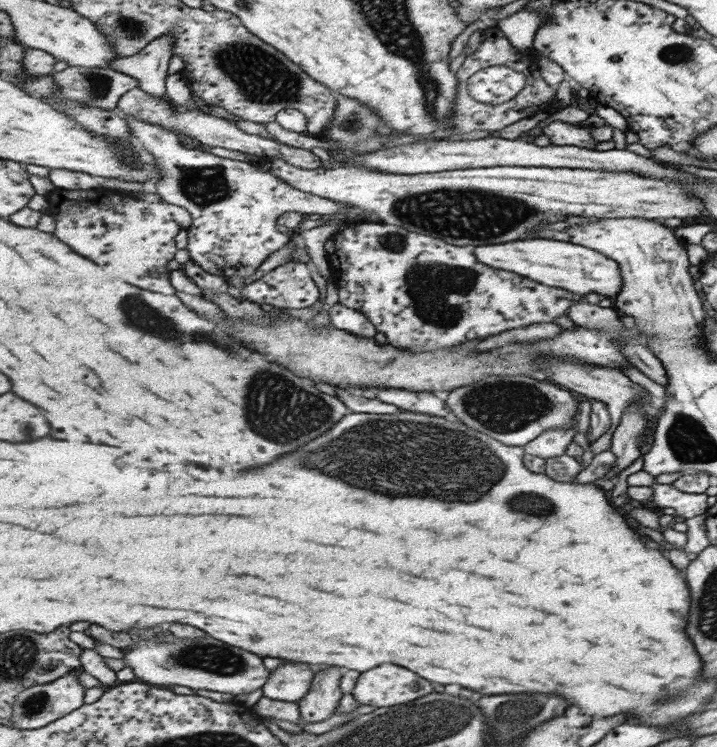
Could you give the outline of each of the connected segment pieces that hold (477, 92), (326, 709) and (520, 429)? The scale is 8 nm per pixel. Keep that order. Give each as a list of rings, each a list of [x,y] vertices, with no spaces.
[[[497,65],[476,72],[469,83],[469,93],[488,105],[505,105],[525,88],[527,76],[512,68]]]
[[[329,666],[315,674],[307,696],[299,701],[302,722],[322,722],[336,715],[343,696],[341,678],[345,668]]]
[[[489,376],[475,384],[475,392],[473,386],[465,386],[449,394],[446,403],[458,420],[509,446],[524,447],[553,428],[572,429],[581,412],[574,391],[527,376]]]

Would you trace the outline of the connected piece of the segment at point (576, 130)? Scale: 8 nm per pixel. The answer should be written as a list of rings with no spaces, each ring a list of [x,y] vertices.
[[[554,121],[545,126],[542,132],[555,146],[579,146],[581,148],[597,149],[600,142],[592,136],[591,126],[585,124],[571,125],[569,122]]]

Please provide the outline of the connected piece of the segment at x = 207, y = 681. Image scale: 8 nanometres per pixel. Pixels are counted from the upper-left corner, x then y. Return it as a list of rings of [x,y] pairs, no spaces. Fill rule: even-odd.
[[[213,636],[205,638],[175,638],[173,642],[141,640],[124,653],[124,660],[136,678],[159,687],[187,686],[195,690],[215,690],[229,694],[245,694],[263,688],[271,673],[263,664],[263,658],[243,648],[227,646]]]

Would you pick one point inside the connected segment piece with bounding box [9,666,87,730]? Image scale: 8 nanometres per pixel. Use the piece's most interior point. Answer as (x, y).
(41, 705)

